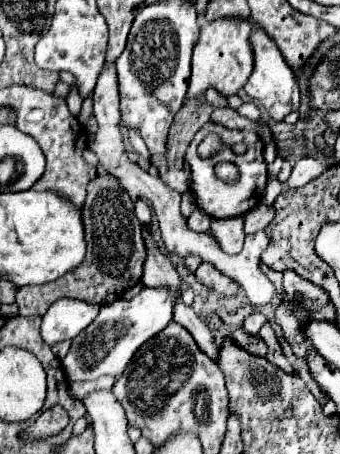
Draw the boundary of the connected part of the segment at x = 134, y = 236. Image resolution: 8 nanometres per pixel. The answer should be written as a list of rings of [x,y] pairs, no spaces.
[[[103,174],[91,180],[87,188],[87,200],[81,212],[83,212],[85,240],[87,240],[87,256],[83,264],[55,282],[19,288],[17,304],[21,316],[43,316],[49,308],[47,304],[63,296],[105,306],[119,300],[119,296],[123,296],[125,290],[139,284],[143,276],[143,262],[147,256],[145,242],[139,230],[139,220],[133,214],[133,204],[129,200],[129,194],[119,184],[119,180],[111,174]]]

